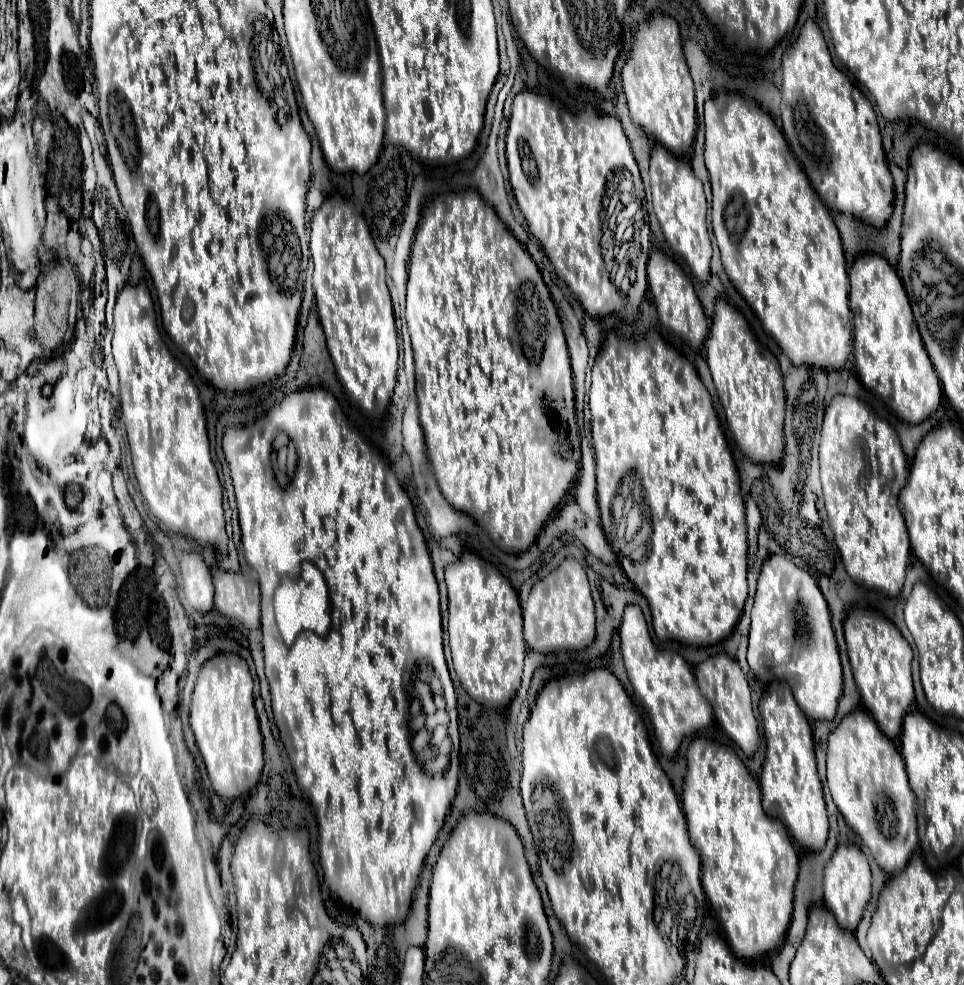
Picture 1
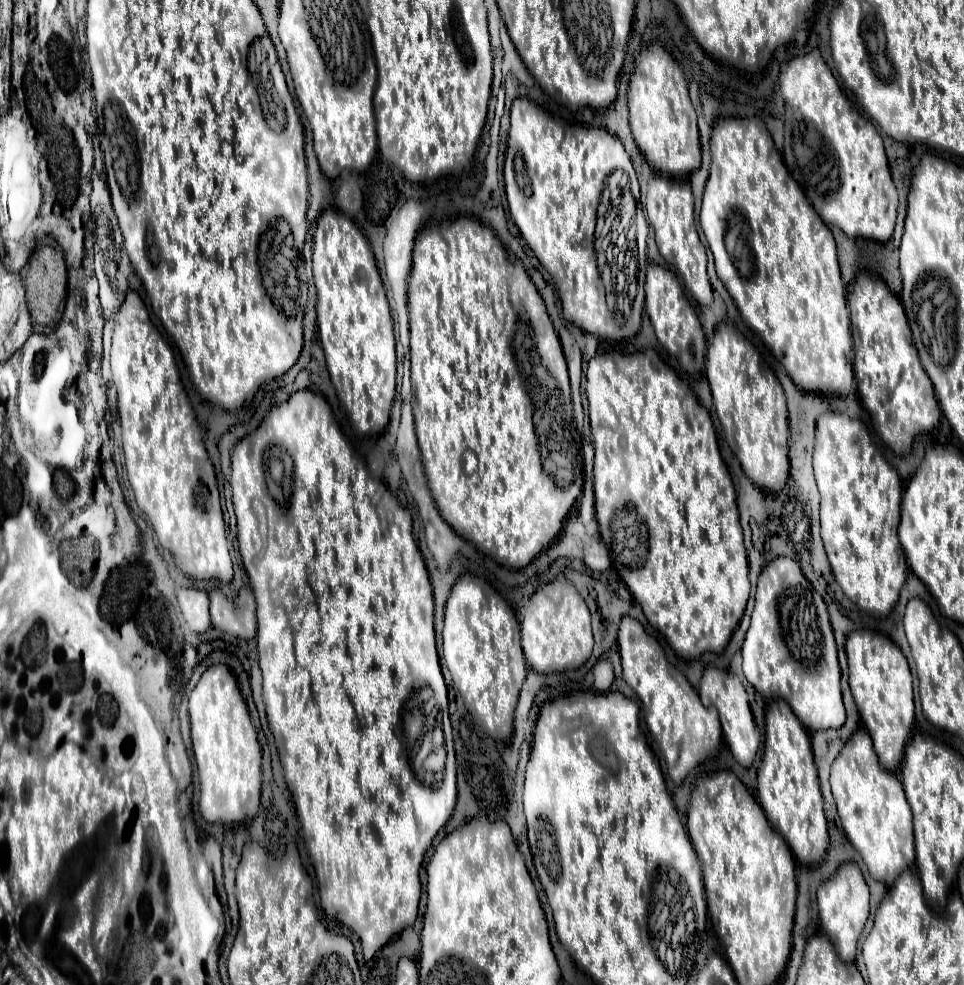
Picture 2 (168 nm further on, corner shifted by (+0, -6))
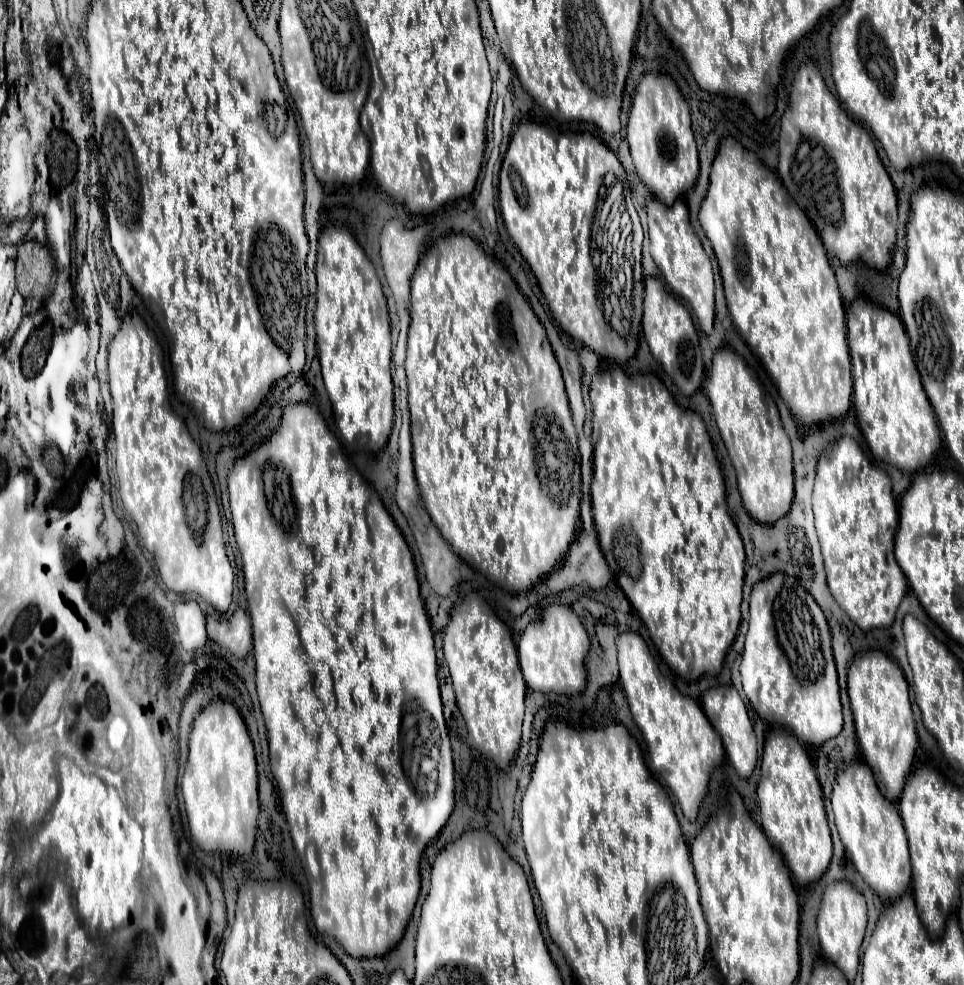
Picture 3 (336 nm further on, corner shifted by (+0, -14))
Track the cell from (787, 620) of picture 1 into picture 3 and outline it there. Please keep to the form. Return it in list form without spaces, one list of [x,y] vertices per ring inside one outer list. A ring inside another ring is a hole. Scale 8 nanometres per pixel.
[[[773,574],[753,586],[749,606],[749,632],[745,638],[745,650],[739,670],[743,680],[743,692],[749,698],[751,706],[763,720],[781,724],[791,730],[805,746],[821,746],[825,740],[839,736],[843,728],[843,714],[839,702],[837,670],[831,650],[831,632],[825,614],[815,602],[815,598],[799,582],[787,582],[785,574]]]

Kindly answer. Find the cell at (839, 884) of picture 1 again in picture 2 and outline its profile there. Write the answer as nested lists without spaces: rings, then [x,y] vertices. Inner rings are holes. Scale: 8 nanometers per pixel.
[[[855,862],[841,864],[837,872],[819,886],[817,890],[817,906],[819,906],[819,920],[821,930],[835,946],[839,958],[843,962],[855,962],[855,950],[857,940],[863,932],[863,926],[869,918],[869,888],[865,884],[865,878]]]

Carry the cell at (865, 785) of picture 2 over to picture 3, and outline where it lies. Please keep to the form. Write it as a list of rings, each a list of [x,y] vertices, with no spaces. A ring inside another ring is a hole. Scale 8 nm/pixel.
[[[855,760],[839,768],[837,780],[833,784],[831,806],[841,842],[861,878],[879,894],[879,898],[899,898],[899,894],[903,894],[911,884],[911,862],[905,828],[897,806],[881,794],[871,768],[863,760]]]

